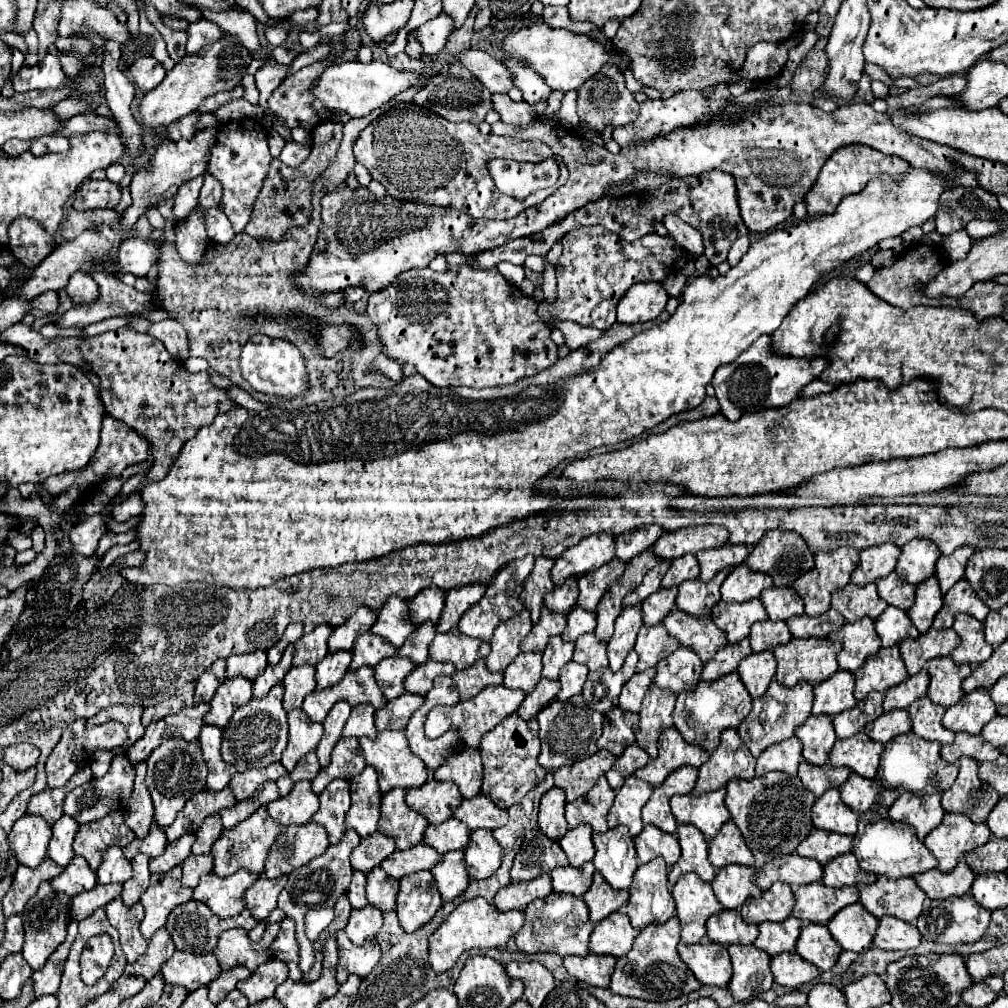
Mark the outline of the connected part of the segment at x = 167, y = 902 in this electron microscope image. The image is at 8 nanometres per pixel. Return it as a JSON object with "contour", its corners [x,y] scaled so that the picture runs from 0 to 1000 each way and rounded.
{"contour":[[[173,860],[159,868],[151,868],[149,878],[139,892],[145,904],[145,910],[139,916],[139,924],[143,932],[147,934],[153,928],[153,924],[163,920],[165,910],[173,900],[188,892],[190,892],[190,882],[179,876],[179,860]]]}

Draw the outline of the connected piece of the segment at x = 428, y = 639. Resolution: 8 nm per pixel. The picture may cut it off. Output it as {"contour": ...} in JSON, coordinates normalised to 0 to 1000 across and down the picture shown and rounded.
{"contour":[[[419,618],[419,620],[415,620],[413,626],[403,632],[401,640],[395,644],[393,650],[409,654],[411,660],[423,658],[425,656],[425,642],[427,642],[431,630],[433,630],[431,618]]]}

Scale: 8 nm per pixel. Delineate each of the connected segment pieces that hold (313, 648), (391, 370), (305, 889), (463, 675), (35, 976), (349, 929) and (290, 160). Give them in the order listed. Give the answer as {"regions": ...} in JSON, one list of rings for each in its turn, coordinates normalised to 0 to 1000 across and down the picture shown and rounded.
{"regions":[[[[315,620],[312,626],[300,630],[292,642],[292,660],[315,660],[325,650],[325,632],[329,628],[329,622]]],[[[383,356],[383,358],[381,358],[379,370],[381,370],[383,374],[391,376],[393,380],[395,380],[395,378],[401,374],[401,370],[399,370],[399,362],[397,362],[397,360],[393,360],[393,358],[387,358],[387,356]]],[[[343,824],[341,830],[337,832],[337,836],[327,838],[323,842],[323,846],[319,846],[317,850],[308,854],[304,860],[298,860],[296,864],[290,864],[286,868],[286,876],[284,876],[282,884],[276,890],[276,902],[280,902],[284,906],[284,910],[292,912],[294,916],[294,932],[298,936],[298,953],[296,953],[296,957],[298,957],[300,965],[306,965],[310,961],[310,955],[312,955],[310,938],[302,930],[302,906],[308,904],[308,902],[329,900],[333,896],[333,892],[345,884],[347,870],[349,870],[349,860],[347,860],[345,848],[349,846],[351,840],[355,840],[355,836],[357,836],[357,830],[351,824]]],[[[474,654],[468,662],[464,662],[460,666],[452,666],[448,670],[448,674],[450,674],[452,684],[456,688],[456,693],[468,693],[480,682],[498,680],[500,678],[500,670],[484,666],[482,660],[480,660],[480,654]]],[[[69,914],[67,918],[67,928],[63,932],[63,936],[50,947],[50,951],[46,953],[46,957],[38,963],[32,965],[32,977],[34,977],[34,985],[36,989],[42,989],[42,987],[50,987],[50,985],[56,985],[58,979],[60,979],[60,967],[62,967],[62,959],[63,959],[63,953],[67,949],[67,943],[69,943],[69,938],[75,930],[75,914]]],[[[363,898],[361,902],[347,906],[347,912],[341,924],[347,934],[351,934],[353,938],[359,938],[365,930],[371,930],[377,920],[379,920],[379,904],[375,904],[369,898]]],[[[286,140],[284,146],[278,152],[278,160],[284,162],[286,166],[296,166],[306,154],[308,154],[308,146],[306,144],[298,144],[294,140]]]]}

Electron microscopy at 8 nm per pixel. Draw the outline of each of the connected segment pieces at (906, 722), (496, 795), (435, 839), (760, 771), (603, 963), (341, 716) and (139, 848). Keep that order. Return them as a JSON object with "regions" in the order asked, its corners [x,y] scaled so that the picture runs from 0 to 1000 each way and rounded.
{"regions":[[[[887,703],[881,707],[875,707],[867,717],[861,717],[857,721],[857,727],[873,737],[883,735],[889,729],[903,727],[905,717],[903,717],[903,707],[899,703]]],[[[512,707],[504,709],[498,717],[494,717],[488,725],[484,725],[478,731],[476,747],[478,747],[478,757],[480,757],[478,787],[498,803],[504,803],[506,799],[514,797],[528,781],[532,781],[536,775],[540,775],[542,765],[532,755],[532,751],[536,747],[532,713],[520,715]]],[[[444,813],[437,818],[425,818],[421,824],[421,836],[431,840],[437,848],[452,842],[460,842],[466,830],[466,822],[454,814],[454,813]]],[[[784,731],[756,745],[756,749],[750,753],[750,769],[754,771],[762,765],[776,765],[782,769],[790,769],[794,757],[796,757],[796,737],[792,735],[792,731]]],[[[583,945],[581,949],[571,949],[571,947],[560,949],[562,963],[589,979],[603,979],[609,963],[609,955],[611,955],[611,949],[607,947]]],[[[335,695],[327,707],[323,709],[321,713],[321,729],[313,741],[313,749],[315,749],[315,755],[319,761],[323,761],[327,757],[327,745],[329,741],[335,737],[335,733],[339,731],[339,723],[345,715],[345,709],[347,709],[347,699],[343,695]]],[[[151,816],[149,824],[147,824],[147,828],[145,828],[143,832],[133,832],[133,834],[131,834],[129,838],[125,838],[121,844],[123,844],[125,852],[131,852],[135,846],[143,846],[143,848],[147,848],[147,850],[157,850],[157,848],[163,846],[165,836],[167,836],[167,834],[165,834],[163,824],[161,824],[155,816]]]]}

